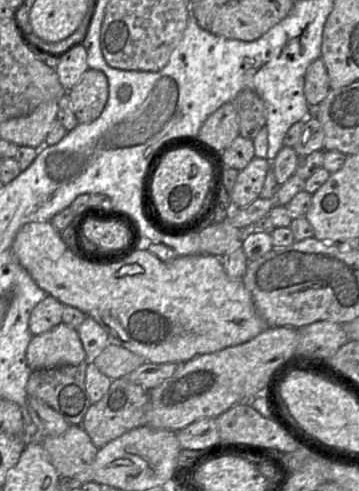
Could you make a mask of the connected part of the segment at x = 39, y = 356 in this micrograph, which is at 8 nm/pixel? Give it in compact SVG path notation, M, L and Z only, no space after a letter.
M61 322L40 335L32 336L26 349L31 370L78 365L87 359L77 329Z

